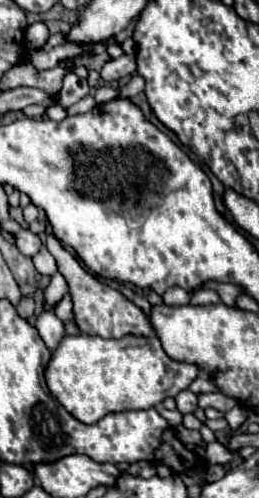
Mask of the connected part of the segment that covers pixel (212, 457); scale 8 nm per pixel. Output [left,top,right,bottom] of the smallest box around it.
[204,441,229,466]

